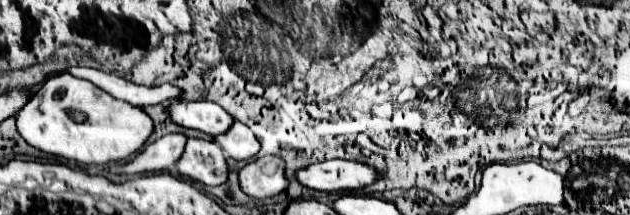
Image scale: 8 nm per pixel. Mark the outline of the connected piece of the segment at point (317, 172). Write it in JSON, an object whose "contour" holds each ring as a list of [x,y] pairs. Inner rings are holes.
{"contour":[[[328,160],[320,164],[310,164],[296,170],[296,180],[312,190],[338,192],[338,190],[356,190],[376,182],[380,174],[360,162],[348,160]]]}

